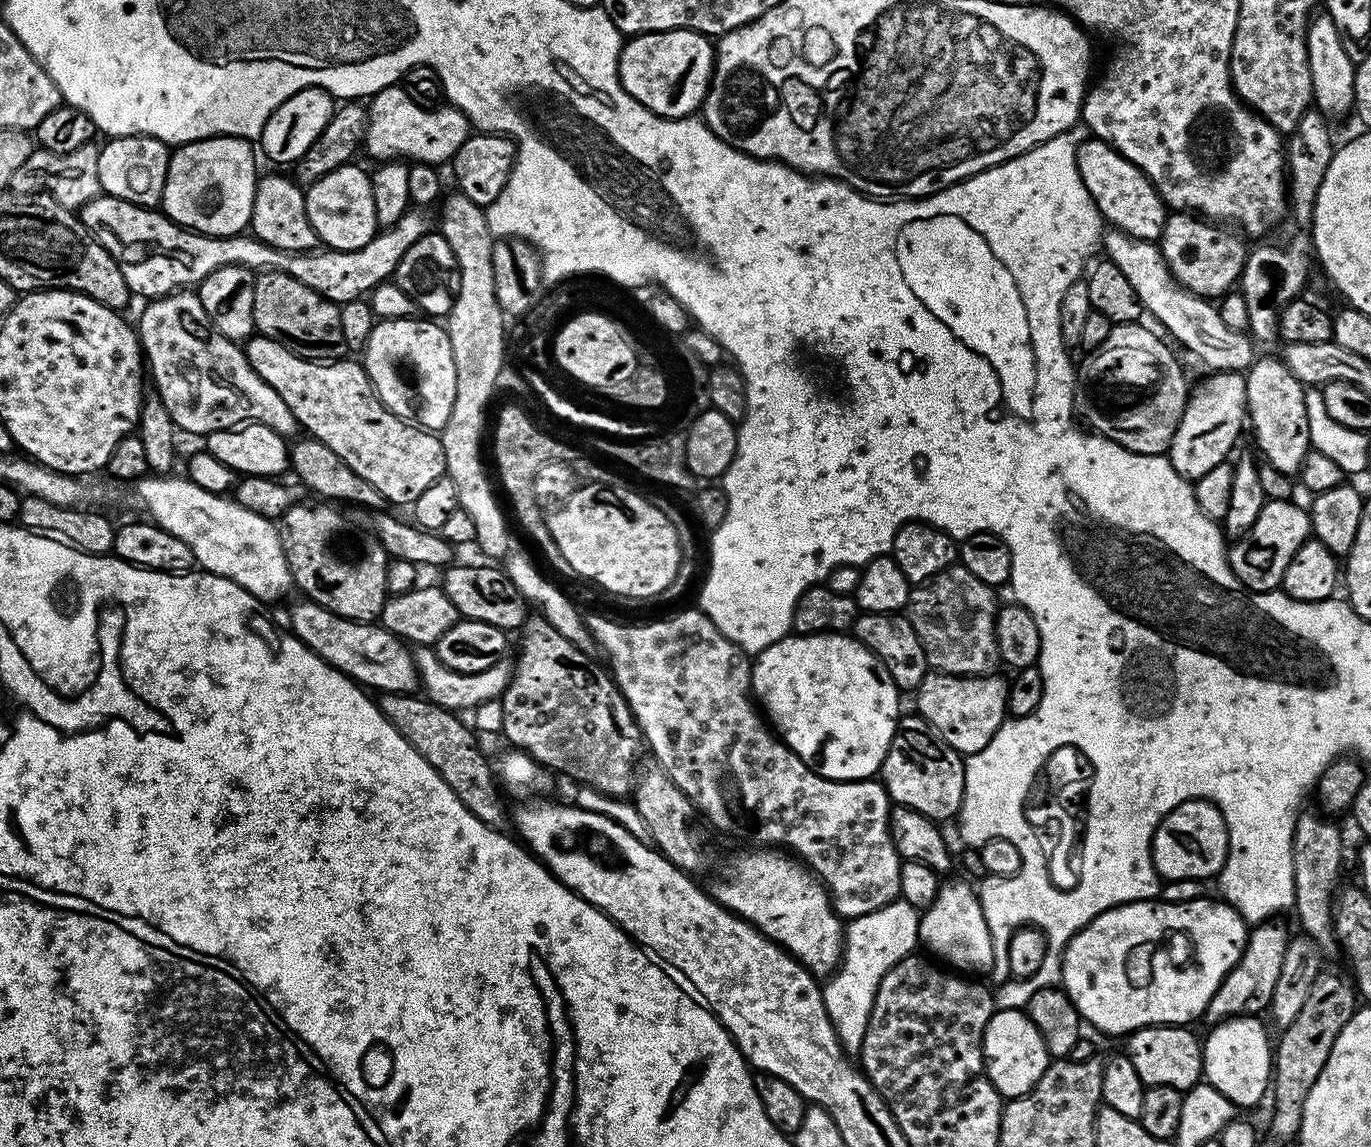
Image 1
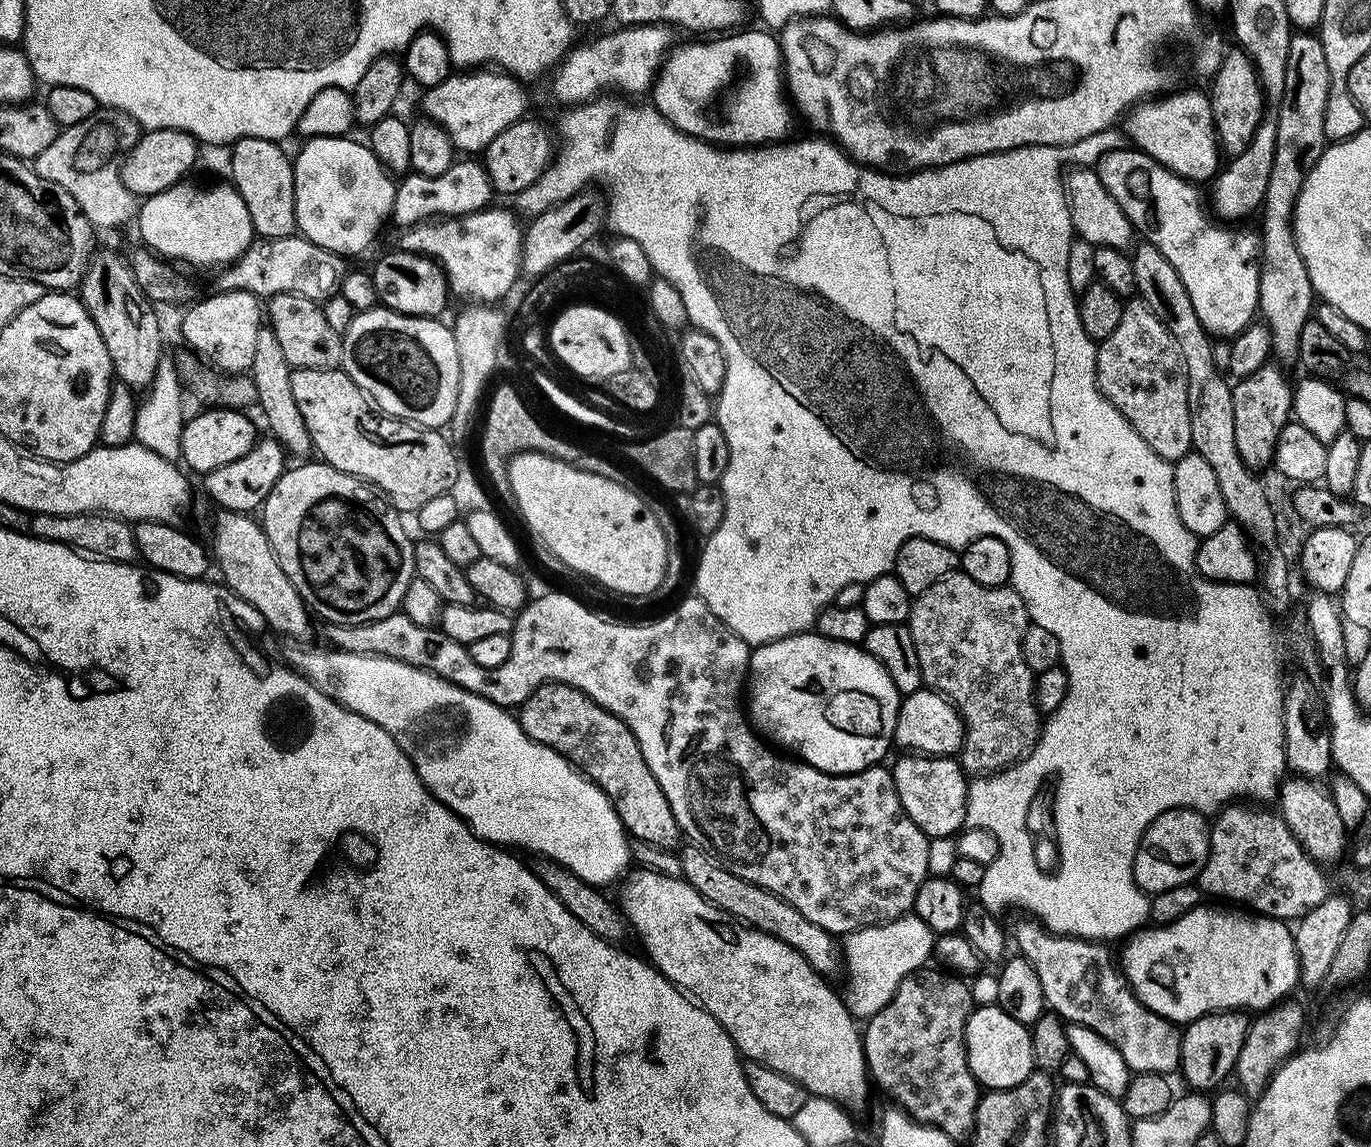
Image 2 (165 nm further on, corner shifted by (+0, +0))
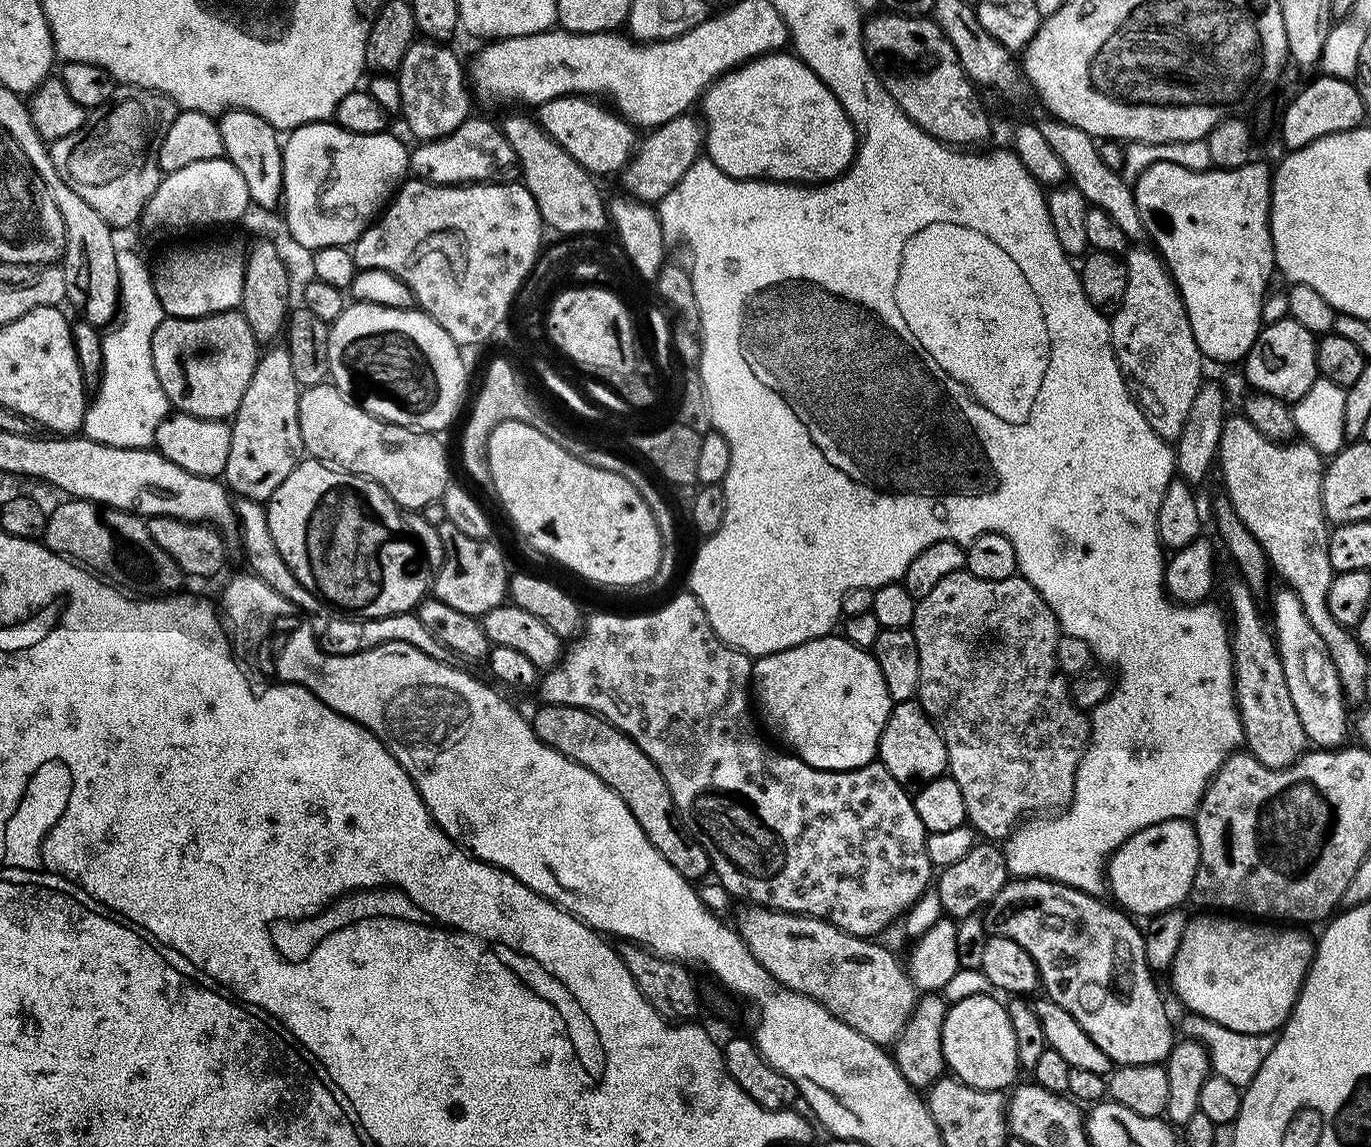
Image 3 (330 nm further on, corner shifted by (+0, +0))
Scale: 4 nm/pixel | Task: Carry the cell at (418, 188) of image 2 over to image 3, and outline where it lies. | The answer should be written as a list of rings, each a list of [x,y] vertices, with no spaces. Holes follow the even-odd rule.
[[[469,115],[462,126],[436,140],[417,143],[411,149],[408,167],[411,175],[428,184],[487,184],[511,181],[517,175],[516,153],[501,131],[501,125],[484,116]]]

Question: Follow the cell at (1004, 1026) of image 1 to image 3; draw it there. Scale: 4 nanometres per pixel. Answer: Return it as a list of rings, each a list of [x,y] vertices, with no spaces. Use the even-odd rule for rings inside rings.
[[[989,994],[962,998],[949,1007],[942,1026],[942,1054],[947,1071],[955,1079],[978,1090],[999,1092],[1017,1083],[1018,1065],[1014,1026],[1010,1026],[1007,1007],[994,997]]]

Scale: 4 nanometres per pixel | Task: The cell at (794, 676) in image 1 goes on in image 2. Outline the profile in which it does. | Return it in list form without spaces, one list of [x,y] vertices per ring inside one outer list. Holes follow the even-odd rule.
[[[814,630],[769,644],[757,644],[748,658],[747,683],[750,695],[746,708],[755,731],[765,741],[791,750],[804,763],[818,770],[833,774],[861,772],[863,768],[879,765],[888,747],[893,747],[902,694],[894,682],[890,682],[890,674],[886,674],[882,662],[875,660],[859,644],[834,642]]]

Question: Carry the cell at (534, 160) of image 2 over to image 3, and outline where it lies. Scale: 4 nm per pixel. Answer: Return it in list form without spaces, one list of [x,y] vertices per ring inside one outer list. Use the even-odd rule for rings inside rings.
[[[591,96],[554,98],[535,109],[534,119],[550,138],[556,140],[558,146],[565,148],[579,166],[596,178],[608,176],[611,172],[621,173],[638,147],[637,129],[619,112]]]

